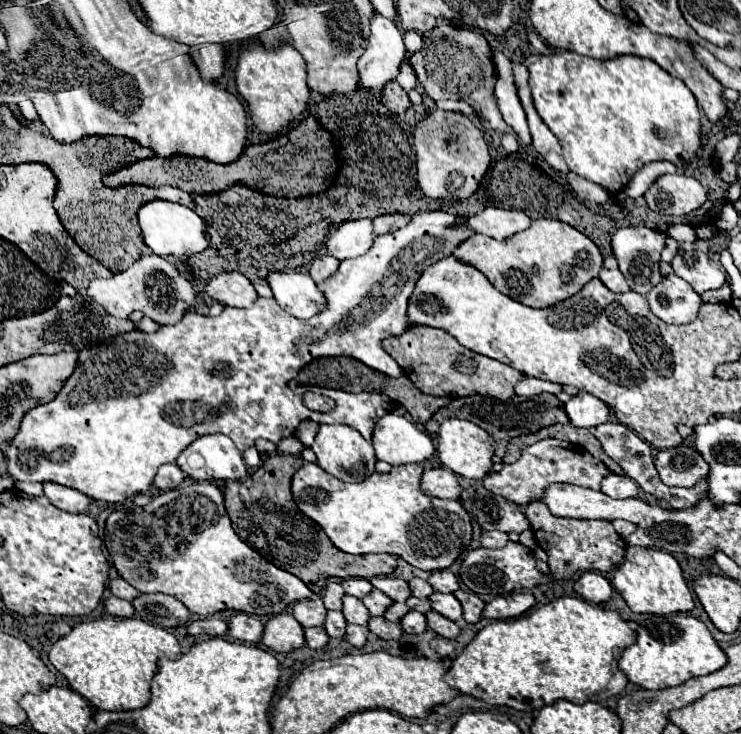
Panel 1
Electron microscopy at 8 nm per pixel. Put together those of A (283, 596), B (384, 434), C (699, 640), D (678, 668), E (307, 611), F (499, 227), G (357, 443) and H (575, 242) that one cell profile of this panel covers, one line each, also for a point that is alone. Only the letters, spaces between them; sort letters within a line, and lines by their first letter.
A
B
C D
E
F
G
H

